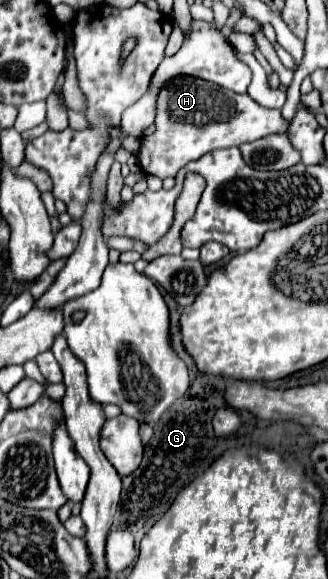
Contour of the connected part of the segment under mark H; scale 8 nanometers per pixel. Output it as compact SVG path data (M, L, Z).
M179 76L171 80L159 94L155 126L155 134L149 134L141 140L139 162L143 172L163 180L167 176L177 176L183 166L195 162L209 150L241 146L269 134L287 132L289 120L283 118L281 110L263 108L249 94L237 94L199 78Z

